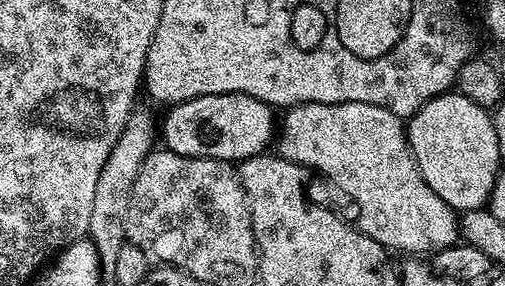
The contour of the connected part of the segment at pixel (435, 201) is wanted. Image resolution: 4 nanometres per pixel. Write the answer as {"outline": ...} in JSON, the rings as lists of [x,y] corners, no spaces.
{"outline":[[[305,102],[298,106],[290,107],[284,114],[287,115],[281,118],[281,125],[277,130],[277,146],[279,142],[277,153],[279,157],[290,162],[296,162],[298,166],[304,168],[312,166],[317,173],[324,174],[341,193],[348,194],[355,201],[356,208],[359,209],[358,229],[362,230],[364,234],[369,235],[372,240],[379,242],[391,252],[394,252],[394,250],[404,250],[404,255],[407,256],[431,256],[436,251],[448,249],[460,241],[460,215],[449,204],[445,204],[445,200],[441,200],[441,196],[437,196],[437,192],[433,192],[433,188],[429,188],[429,184],[425,184],[425,180],[415,163],[415,157],[411,155],[411,146],[407,143],[407,127],[404,119],[398,118],[393,112],[389,112],[389,108],[381,108],[373,104],[361,104],[360,102],[342,102],[341,104]]]}

